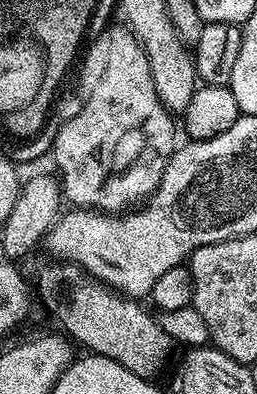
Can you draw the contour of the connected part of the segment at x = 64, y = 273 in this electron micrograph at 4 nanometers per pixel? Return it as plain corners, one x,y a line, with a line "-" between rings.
65,259
57,263
45,265
38,271
35,289
41,292
46,307
57,313
58,323
66,329
64,332
78,346
86,345
90,354
115,359
115,363
140,377
156,378
159,365
171,348
169,336
163,331
160,320
152,317
141,306
144,304
140,300
117,292
112,286
90,276
80,265

